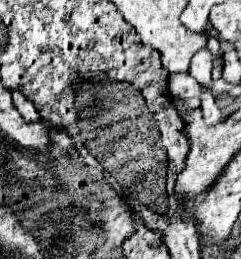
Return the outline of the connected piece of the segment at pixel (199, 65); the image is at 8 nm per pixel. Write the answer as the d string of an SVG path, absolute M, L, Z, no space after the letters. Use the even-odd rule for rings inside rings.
M200 50L194 58L192 58L192 66L190 66L190 74L204 86L210 84L210 76L212 76L212 54L208 50Z

